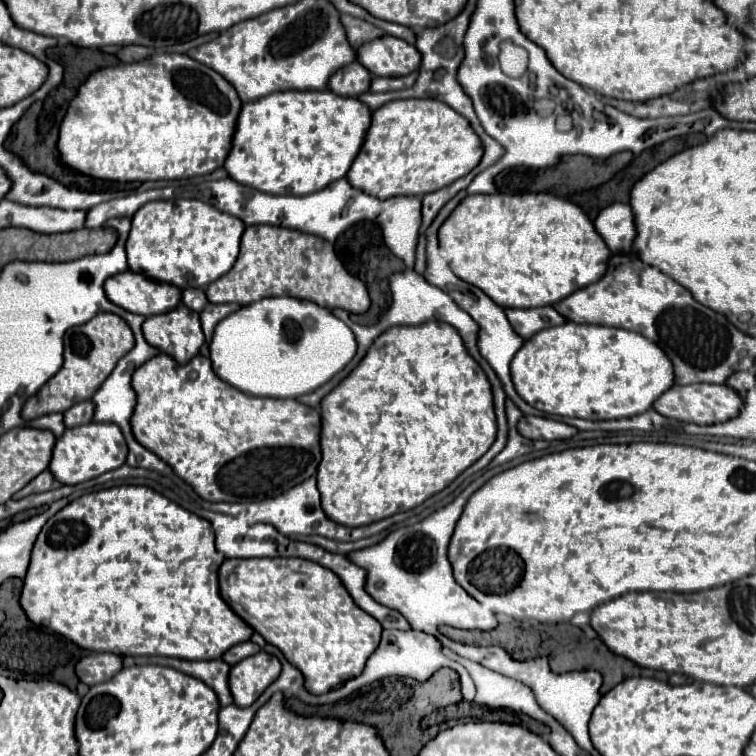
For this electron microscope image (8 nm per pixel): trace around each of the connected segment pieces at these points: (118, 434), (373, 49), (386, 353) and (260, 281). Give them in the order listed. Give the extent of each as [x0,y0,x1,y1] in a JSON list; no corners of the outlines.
[[50,422,128,484],[358,36,422,76],[318,322,496,526],[206,226,370,314]]

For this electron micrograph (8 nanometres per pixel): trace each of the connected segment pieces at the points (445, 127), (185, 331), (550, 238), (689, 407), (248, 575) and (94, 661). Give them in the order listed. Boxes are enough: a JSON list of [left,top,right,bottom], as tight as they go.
[[348,98,484,198],[142,304,204,364],[438,192,610,308],[654,384,742,424],[220,558,382,694],[76,654,122,686]]

